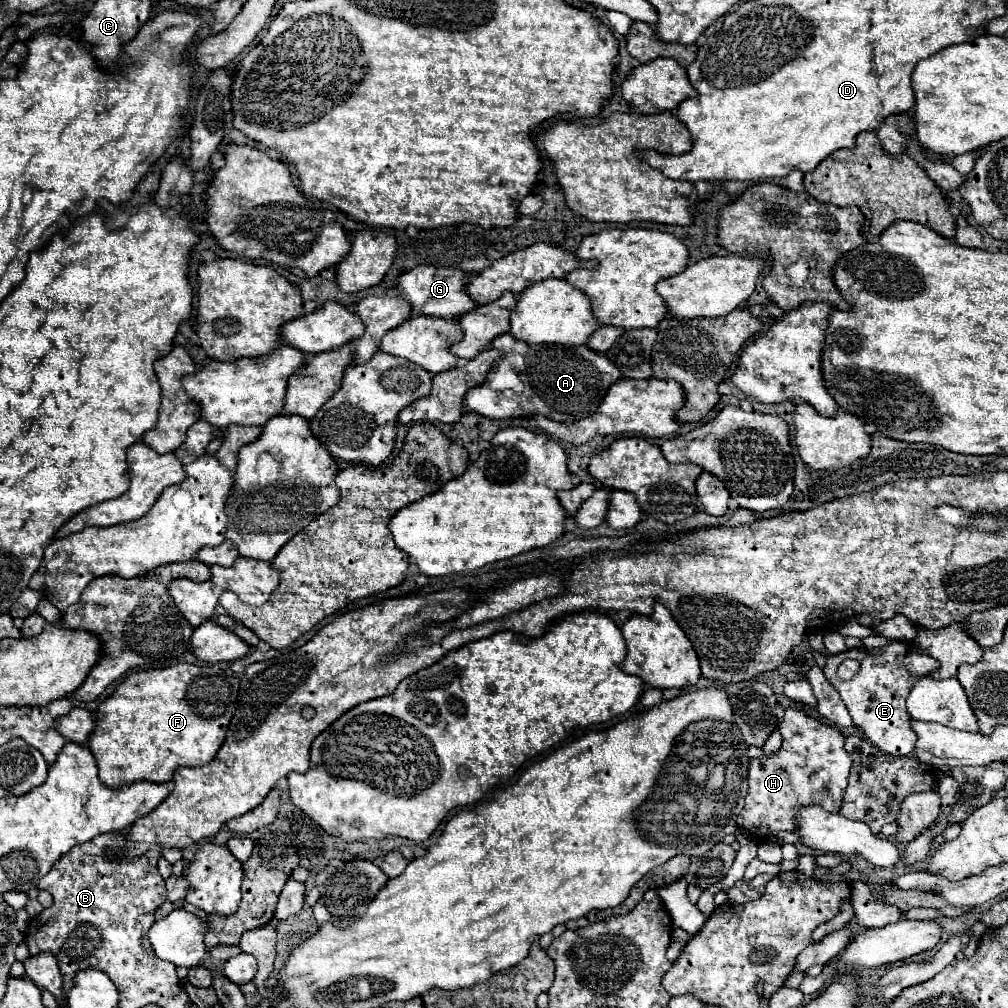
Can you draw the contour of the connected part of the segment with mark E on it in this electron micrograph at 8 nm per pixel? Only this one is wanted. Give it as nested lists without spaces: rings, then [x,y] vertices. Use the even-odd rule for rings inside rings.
[[[890,642],[888,646],[880,648],[852,648],[842,654],[828,656],[824,666],[826,678],[842,696],[854,724],[876,748],[892,756],[908,756],[914,750],[916,734],[912,734],[912,718],[906,710],[906,698],[912,686],[920,678],[930,676],[932,670],[936,670],[936,660],[928,658],[928,654],[920,654],[914,642]],[[848,658],[860,662],[860,672],[852,680],[842,682],[836,676],[836,668]]]

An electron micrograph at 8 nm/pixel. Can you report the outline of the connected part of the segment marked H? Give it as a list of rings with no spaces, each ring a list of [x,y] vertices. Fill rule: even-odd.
[[[786,708],[784,718],[780,722],[780,732],[782,732],[782,748],[778,752],[774,752],[774,756],[760,756],[750,760],[748,764],[748,798],[744,802],[742,812],[738,814],[736,822],[738,828],[744,830],[744,834],[752,840],[752,842],[766,842],[770,836],[776,836],[778,832],[794,832],[796,830],[796,814],[798,810],[802,810],[804,806],[822,806],[828,812],[838,812],[840,804],[842,804],[842,796],[848,784],[848,774],[850,774],[850,756],[844,750],[844,736],[838,728],[834,726],[826,726],[822,722],[818,722],[816,718],[808,716],[802,710],[794,710],[794,708]]]

